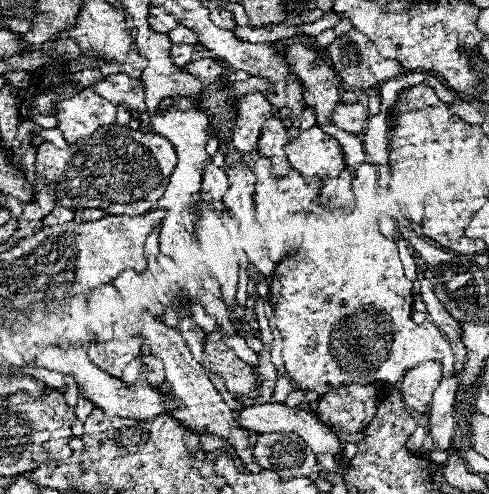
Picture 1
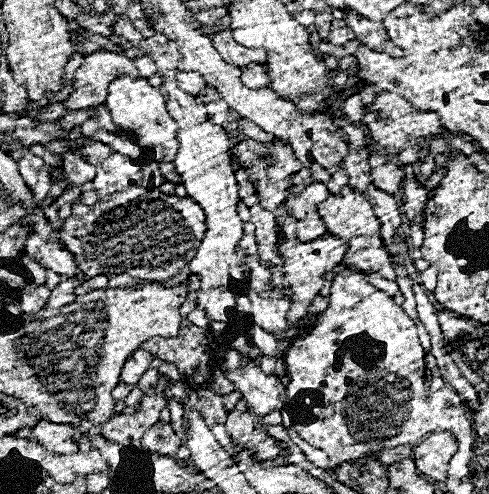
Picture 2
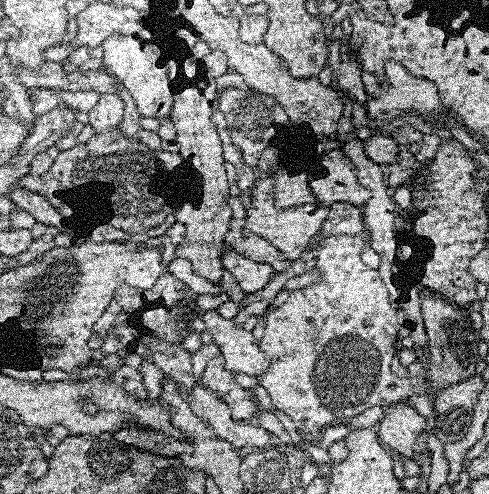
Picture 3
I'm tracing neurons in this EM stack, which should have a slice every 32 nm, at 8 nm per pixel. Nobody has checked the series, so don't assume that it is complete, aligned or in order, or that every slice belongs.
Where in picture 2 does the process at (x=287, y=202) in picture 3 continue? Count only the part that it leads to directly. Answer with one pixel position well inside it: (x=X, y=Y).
(x=302, y=203)

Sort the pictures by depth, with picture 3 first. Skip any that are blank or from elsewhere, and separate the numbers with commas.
3, 2, 1

